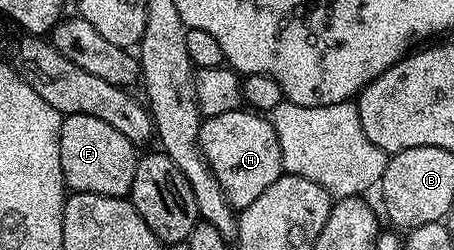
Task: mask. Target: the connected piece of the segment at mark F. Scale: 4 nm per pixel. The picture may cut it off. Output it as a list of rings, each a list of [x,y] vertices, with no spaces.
[[[65,114],[60,127],[60,167],[67,190],[92,195],[129,198],[139,150],[116,127],[92,115]]]

